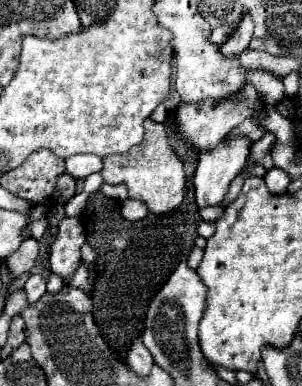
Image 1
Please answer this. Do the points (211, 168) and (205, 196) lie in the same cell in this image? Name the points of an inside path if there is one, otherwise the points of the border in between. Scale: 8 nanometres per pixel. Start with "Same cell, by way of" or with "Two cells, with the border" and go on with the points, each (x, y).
Same cell, by way of (201, 195)

